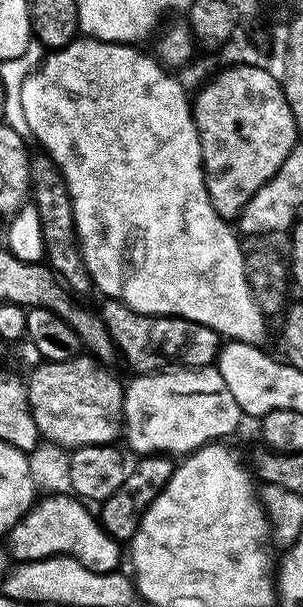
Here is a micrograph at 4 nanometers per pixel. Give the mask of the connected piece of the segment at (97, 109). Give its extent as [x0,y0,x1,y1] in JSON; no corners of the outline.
[20,36,267,346]

